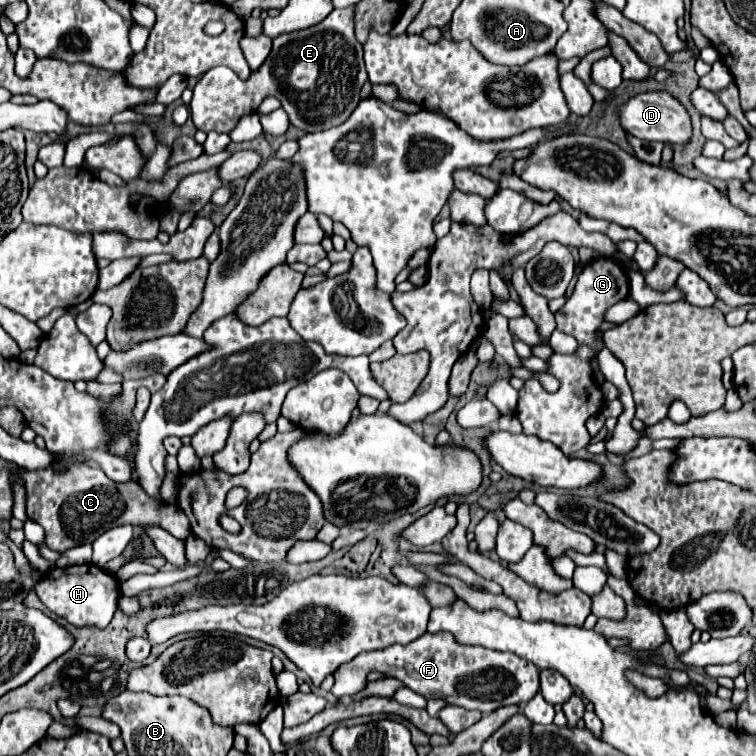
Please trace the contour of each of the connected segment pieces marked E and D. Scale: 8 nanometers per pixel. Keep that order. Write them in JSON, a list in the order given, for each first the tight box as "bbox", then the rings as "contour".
[{"bbox":[189,6,367,134],"contour":[[[355,6],[337,8],[323,22],[319,22],[311,28],[277,36],[273,40],[269,60],[265,60],[265,64],[261,64],[261,68],[257,72],[251,72],[251,76],[247,80],[241,80],[227,66],[217,66],[217,68],[205,72],[205,76],[193,88],[193,100],[189,104],[191,118],[193,118],[193,124],[197,126],[197,130],[229,134],[237,126],[237,122],[243,116],[253,114],[267,96],[275,96],[281,102],[283,110],[289,114],[291,124],[303,132],[321,132],[321,130],[329,130],[333,126],[343,124],[351,116],[355,106],[359,104],[359,100],[361,100],[359,90],[361,90],[363,82],[367,80],[365,62],[361,56],[363,46],[357,42],[355,28],[353,28],[353,8]]]},{"bbox":[621,90,693,144],"contour":[[[659,90],[659,92],[641,92],[633,96],[627,104],[621,106],[621,126],[625,132],[643,138],[643,140],[653,140],[653,142],[663,142],[663,144],[685,144],[689,142],[693,134],[691,118],[687,108],[669,92]]]}]

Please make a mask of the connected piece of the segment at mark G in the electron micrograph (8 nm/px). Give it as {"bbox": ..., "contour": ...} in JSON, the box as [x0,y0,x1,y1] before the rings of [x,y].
{"bbox":[555,258,629,352],"contour":[[[611,258],[593,260],[591,264],[587,264],[583,268],[571,298],[555,312],[557,330],[573,336],[579,344],[589,344],[591,348],[597,348],[597,352],[599,352],[603,348],[601,330],[599,330],[603,324],[603,314],[609,310],[609,306],[627,298],[627,294],[629,294],[629,286],[627,286],[627,276],[625,276],[621,264],[613,262]]]}

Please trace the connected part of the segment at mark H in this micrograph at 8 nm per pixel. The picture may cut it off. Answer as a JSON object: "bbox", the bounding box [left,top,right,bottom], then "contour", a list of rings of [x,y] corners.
{"bbox":[35,564,121,628],"contour":[[[81,564],[81,566],[65,566],[65,568],[53,568],[47,572],[35,586],[35,592],[39,600],[57,616],[65,618],[69,624],[75,626],[99,626],[105,628],[115,610],[117,610],[117,600],[121,596],[119,592],[119,582],[113,574],[105,572],[103,568],[95,564]]]}

